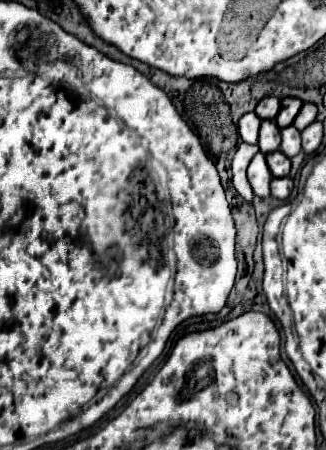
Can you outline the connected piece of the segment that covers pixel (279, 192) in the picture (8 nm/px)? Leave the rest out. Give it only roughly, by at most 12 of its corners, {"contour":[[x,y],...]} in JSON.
{"contour":[[273,178],[271,196],[285,200],[293,190],[291,178]]}

